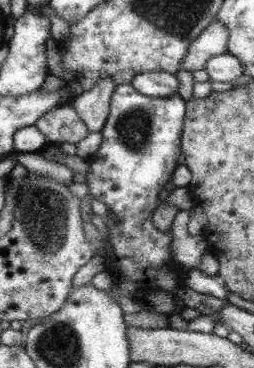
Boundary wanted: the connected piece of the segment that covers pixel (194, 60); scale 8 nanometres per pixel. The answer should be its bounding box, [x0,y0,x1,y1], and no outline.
[182,21,228,72]

